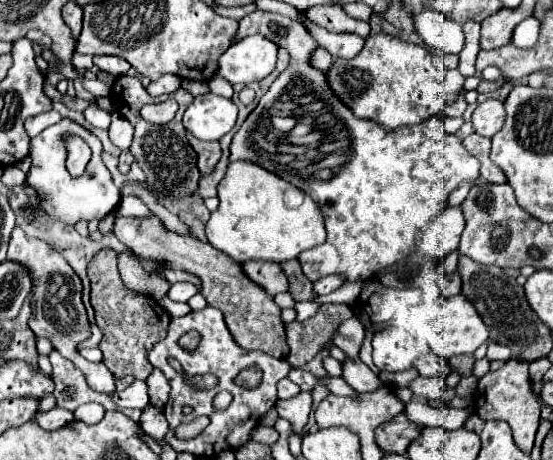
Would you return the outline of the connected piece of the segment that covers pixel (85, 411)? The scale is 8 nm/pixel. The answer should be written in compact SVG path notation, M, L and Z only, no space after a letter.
M89 403L89 405L81 405L75 409L75 421L83 421L87 425L93 425L93 423L99 423L105 415L103 407L97 405L97 403Z

